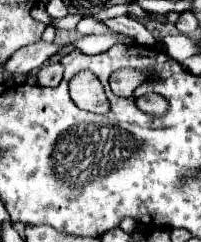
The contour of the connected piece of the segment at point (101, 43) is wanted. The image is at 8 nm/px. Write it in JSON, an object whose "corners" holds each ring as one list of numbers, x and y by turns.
{"corners":[[82,36,80,40,74,42,76,48,80,48,86,54,100,54,104,50,108,50,114,44,134,44,132,38,120,36,120,38,112,38,112,36]]}

